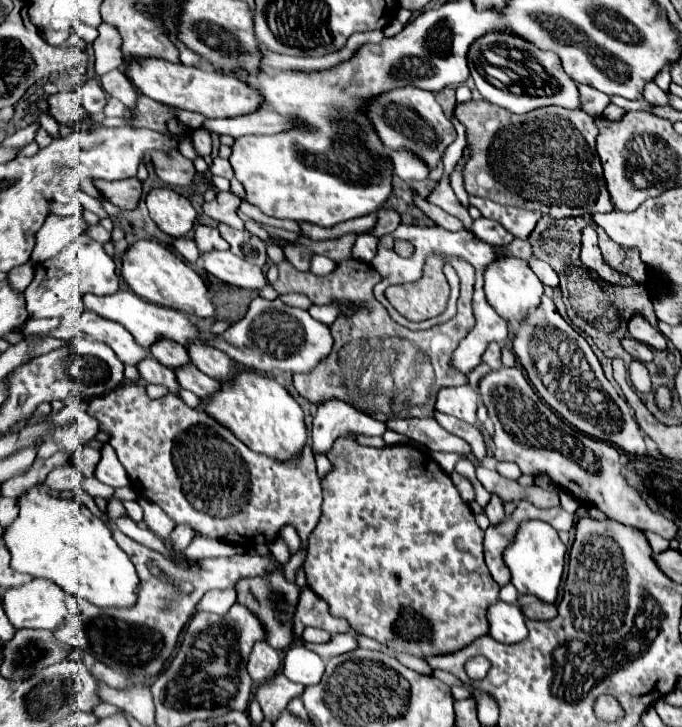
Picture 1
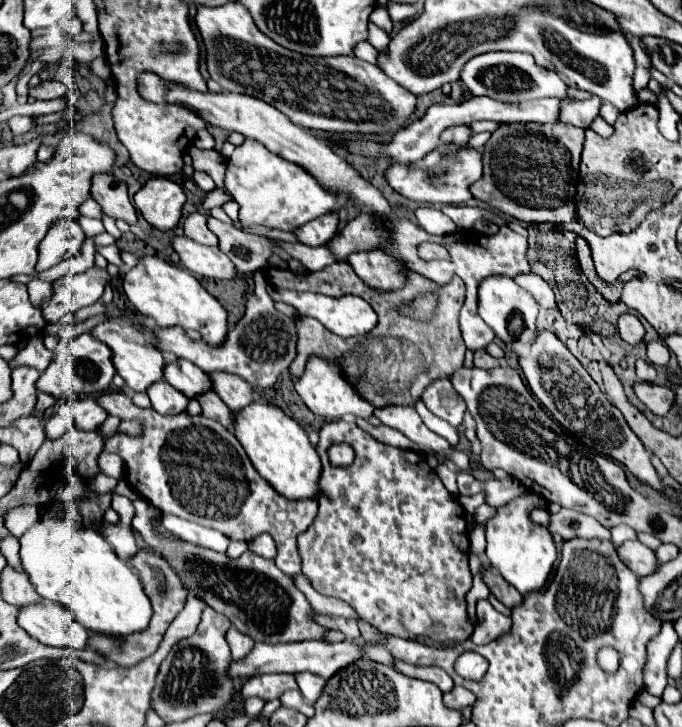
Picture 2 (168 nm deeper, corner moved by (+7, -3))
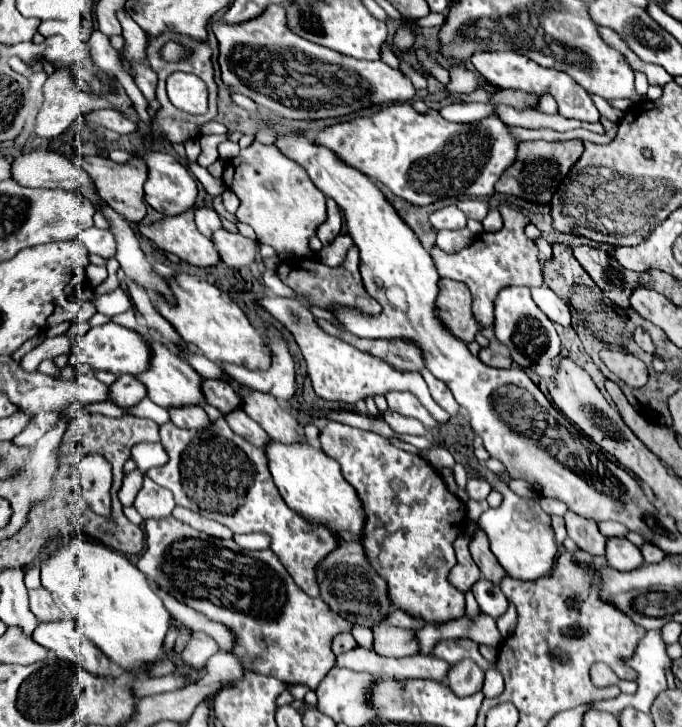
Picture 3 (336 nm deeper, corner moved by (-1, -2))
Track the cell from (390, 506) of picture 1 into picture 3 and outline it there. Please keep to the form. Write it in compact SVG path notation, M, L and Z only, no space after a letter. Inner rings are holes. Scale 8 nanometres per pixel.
M328 422L328 424L320 430L320 444L322 444L322 450L324 450L330 458L334 458L334 460L340 464L342 476L348 480L350 486L354 486L354 490L356 490L356 494L358 494L358 498L360 498L360 502L362 502L364 516L366 516L364 528L362 528L362 548L364 548L364 556L366 556L368 564L386 580L386 584L388 584L388 598L390 598L392 606L394 606L396 610L406 612L406 614L412 616L412 618L422 618L426 624L432 624L432 626L442 626L442 624L446 624L446 622L450 622L450 620L462 618L462 616L466 614L466 600L464 600L464 594L462 594L454 584L450 584L448 574L450 574L450 570L456 566L454 540L464 532L464 524L466 524L466 506L464 506L464 502L462 502L456 494L452 494L452 492L448 490L448 486L446 486L444 480L442 480L442 476L440 476L422 456L404 452L404 450L400 450L400 448L394 448L394 446L392 446L384 436L380 436L380 434L374 434L374 432L368 432L368 430L362 430L362 428L354 428L354 426L348 426L348 424L340 424L340 422Z

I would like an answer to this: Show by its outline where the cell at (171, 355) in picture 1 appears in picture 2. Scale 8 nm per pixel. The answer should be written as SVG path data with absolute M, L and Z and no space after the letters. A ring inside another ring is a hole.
M176 359L174 363L166 365L166 381L182 391L188 399L196 399L198 395L212 389L210 377L186 359Z

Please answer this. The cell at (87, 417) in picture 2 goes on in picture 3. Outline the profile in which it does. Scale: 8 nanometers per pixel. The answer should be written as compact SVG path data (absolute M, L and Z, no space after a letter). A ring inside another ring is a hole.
M130 374L118 376L118 380L112 386L108 386L108 400L122 408L136 406L144 396L146 396L146 388L136 380L136 376Z

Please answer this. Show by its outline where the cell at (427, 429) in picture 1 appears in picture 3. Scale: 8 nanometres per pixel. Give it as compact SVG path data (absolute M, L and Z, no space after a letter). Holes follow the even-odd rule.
M390 392L386 394L386 400L388 400L388 408L392 412L398 412L400 416L406 416L406 418L416 418L420 420L428 430L432 428L438 428L438 424L434 422L434 418L426 412L426 408L414 398L414 394L410 392Z

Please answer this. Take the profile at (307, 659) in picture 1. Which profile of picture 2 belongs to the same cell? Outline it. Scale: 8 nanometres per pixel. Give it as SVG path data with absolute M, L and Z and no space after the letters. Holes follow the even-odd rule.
M296 673L296 681L298 687L306 699L306 703L314 705L318 701L318 695L322 695L322 687L326 685L326 679L322 679L320 675L314 673Z

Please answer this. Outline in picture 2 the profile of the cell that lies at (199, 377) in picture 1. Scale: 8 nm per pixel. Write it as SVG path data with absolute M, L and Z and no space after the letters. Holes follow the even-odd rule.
M208 391L206 395L202 395L200 399L200 405L202 405L202 415L204 417L210 417L222 425L226 425L228 429L232 429L234 425L234 415L232 411L218 399L218 395L214 395L214 391Z

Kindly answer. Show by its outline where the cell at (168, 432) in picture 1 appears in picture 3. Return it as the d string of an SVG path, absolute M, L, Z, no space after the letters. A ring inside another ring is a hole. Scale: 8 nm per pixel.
M224 418L202 430L176 428L172 422L160 426L162 446L168 462L150 468L148 476L174 494L178 506L194 510L210 520L216 520L236 532L266 532L272 540L270 550L286 566L294 582L312 598L320 596L316 580L318 564L334 550L336 542L324 524L306 520L296 510L288 508L266 466L262 448L252 446L242 436L234 434Z

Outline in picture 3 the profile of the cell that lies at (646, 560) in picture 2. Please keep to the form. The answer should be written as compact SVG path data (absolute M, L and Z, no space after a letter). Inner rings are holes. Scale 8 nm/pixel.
M610 538L606 546L606 560L620 572L630 572L644 564L640 548L634 546L628 538Z

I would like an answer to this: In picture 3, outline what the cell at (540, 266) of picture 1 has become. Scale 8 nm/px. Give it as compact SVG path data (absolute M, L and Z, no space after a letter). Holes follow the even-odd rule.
M546 284L544 286L538 286L538 288L532 288L532 298L534 302L540 306L540 310L554 322L562 324L562 326L570 326L570 310L568 306L558 298L556 292L552 292Z

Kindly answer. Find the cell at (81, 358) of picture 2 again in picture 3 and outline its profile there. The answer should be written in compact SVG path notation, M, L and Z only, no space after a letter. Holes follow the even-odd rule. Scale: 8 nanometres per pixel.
M108 322L104 326L90 328L82 338L78 338L74 342L68 364L72 368L88 364L94 372L104 370L104 372L112 372L112 374L120 376L120 374L140 374L146 368L148 360L150 360L150 350L148 350L146 342L136 332L130 332L128 328Z

